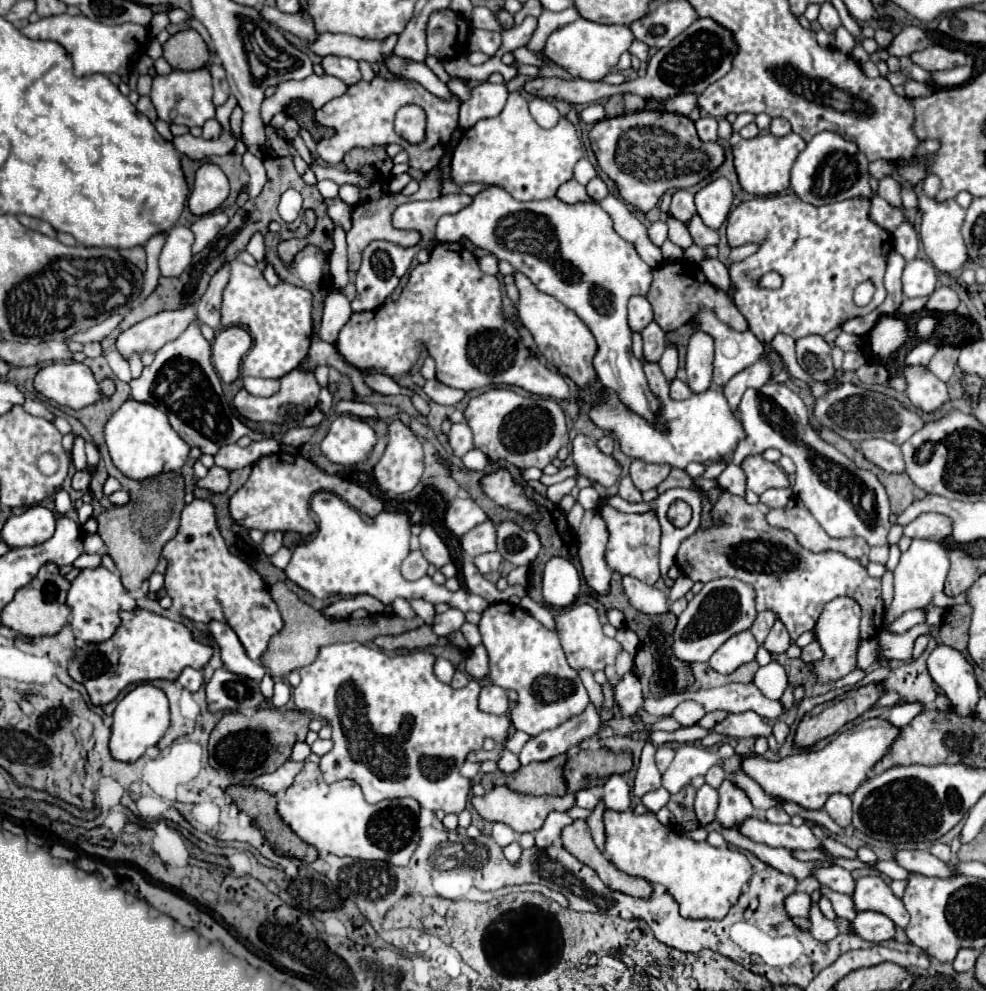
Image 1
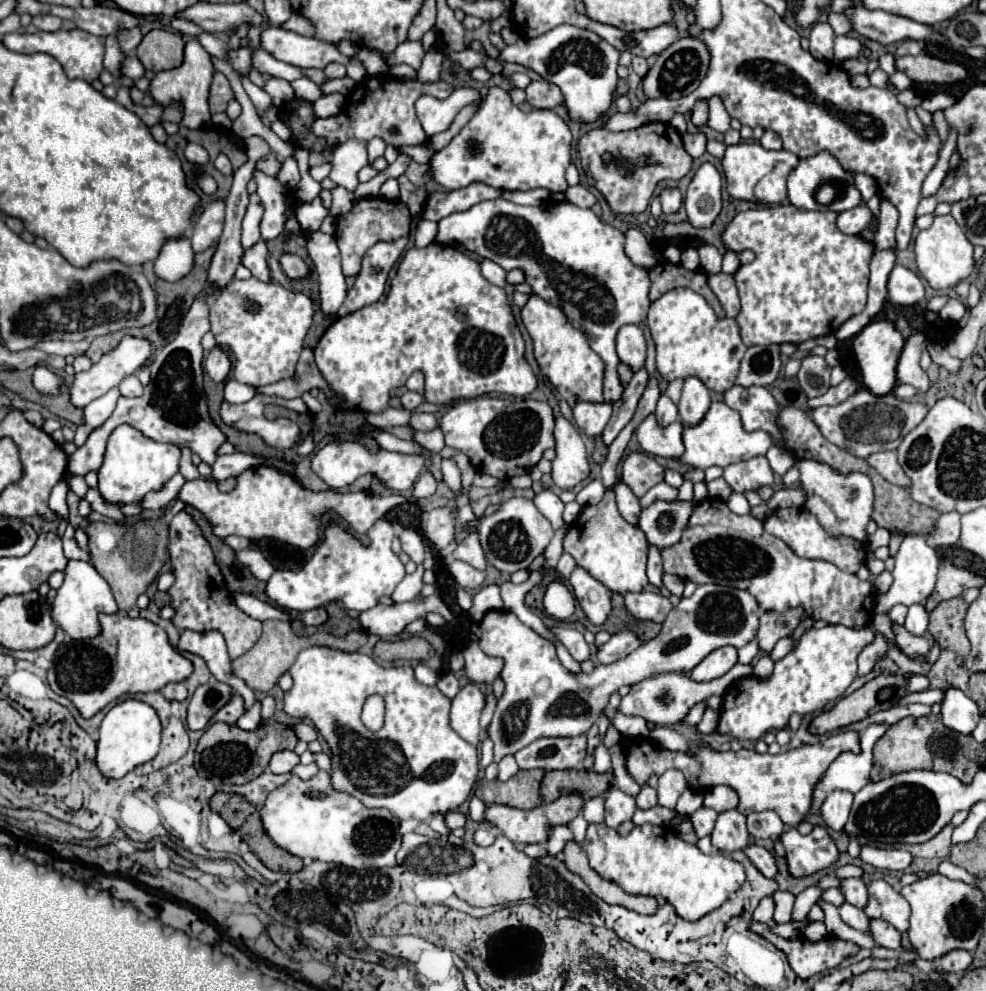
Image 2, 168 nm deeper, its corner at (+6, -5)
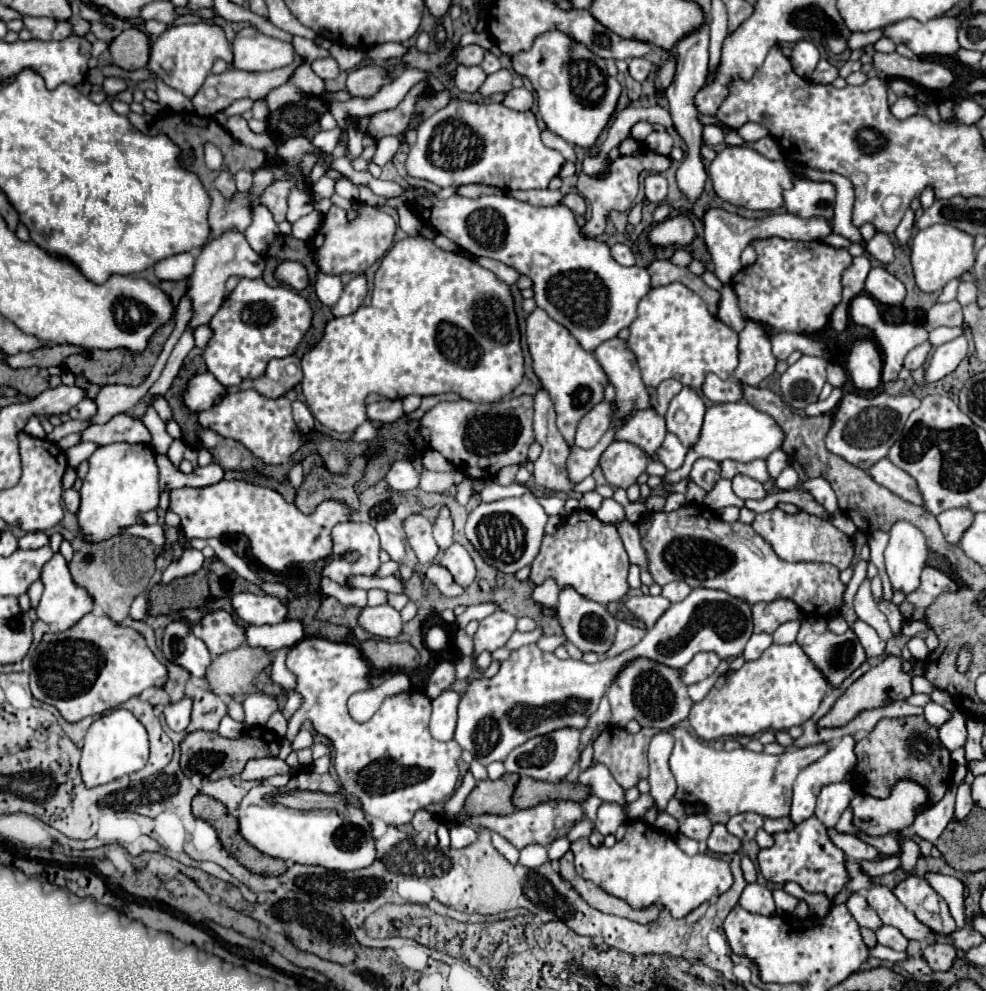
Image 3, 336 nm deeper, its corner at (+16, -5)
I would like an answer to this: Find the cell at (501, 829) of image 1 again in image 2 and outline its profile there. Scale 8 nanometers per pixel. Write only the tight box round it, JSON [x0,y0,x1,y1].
[474,828,496,846]

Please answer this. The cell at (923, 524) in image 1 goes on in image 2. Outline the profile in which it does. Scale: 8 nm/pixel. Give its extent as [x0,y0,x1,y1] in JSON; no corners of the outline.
[926,512,960,546]

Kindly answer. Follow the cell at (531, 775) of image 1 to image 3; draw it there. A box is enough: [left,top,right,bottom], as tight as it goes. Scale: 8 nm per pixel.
[464,774,520,816]

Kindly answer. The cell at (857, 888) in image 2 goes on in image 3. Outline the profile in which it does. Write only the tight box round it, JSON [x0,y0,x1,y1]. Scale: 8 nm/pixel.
[846,892,882,930]

